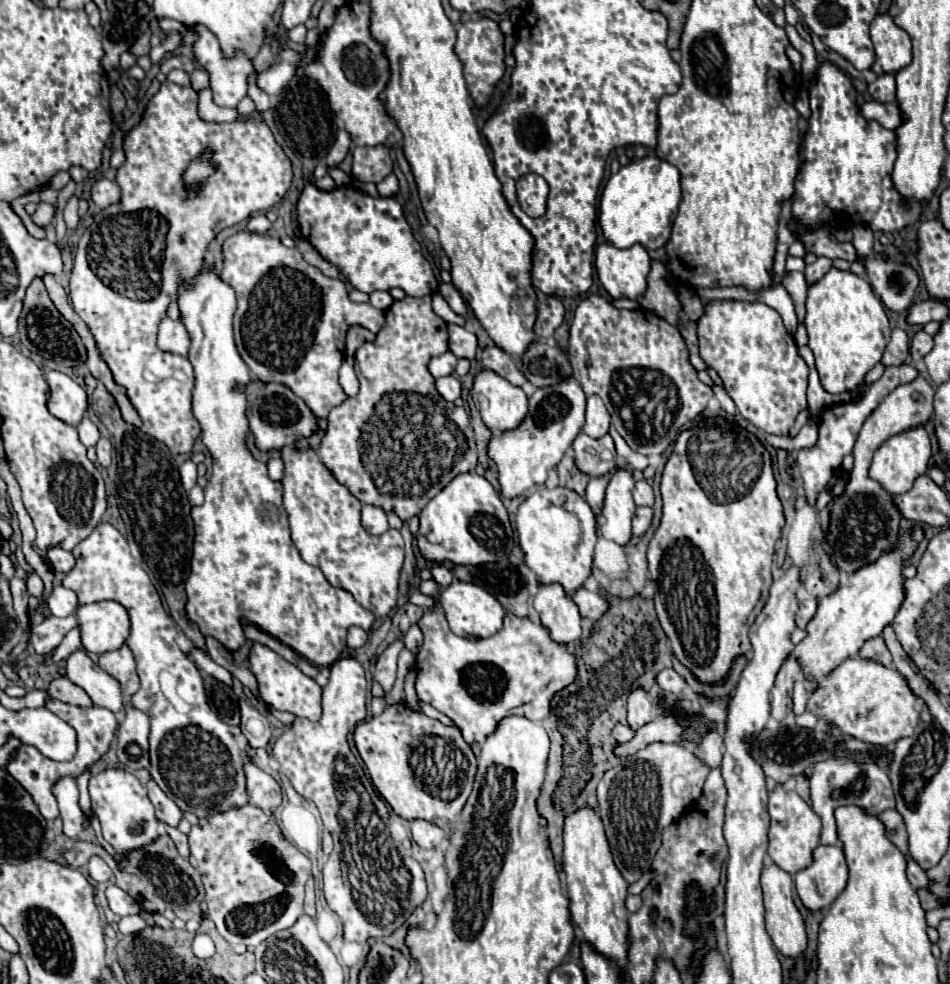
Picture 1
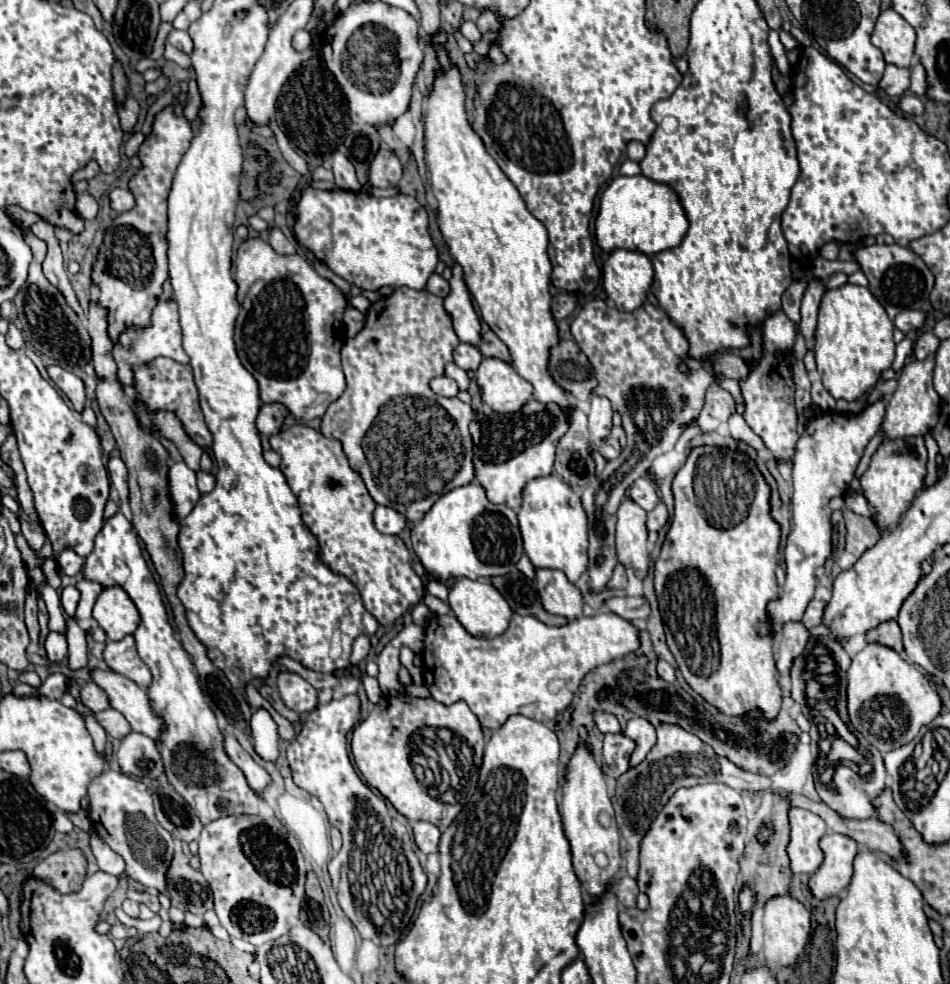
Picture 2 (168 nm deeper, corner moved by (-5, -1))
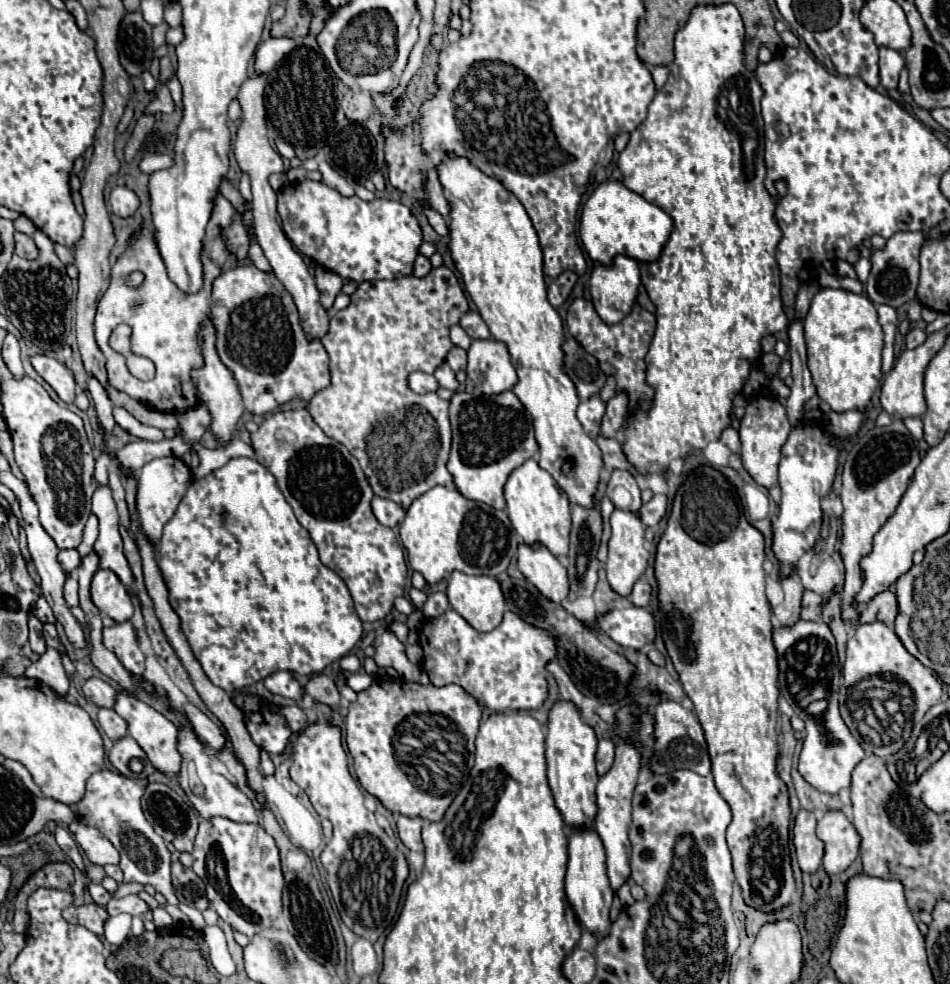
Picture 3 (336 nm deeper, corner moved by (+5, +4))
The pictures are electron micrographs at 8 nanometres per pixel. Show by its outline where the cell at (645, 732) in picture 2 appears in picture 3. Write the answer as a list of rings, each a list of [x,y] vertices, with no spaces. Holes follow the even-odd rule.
[[[618,742],[616,746],[616,758],[614,766],[598,780],[596,786],[596,830],[604,842],[606,848],[606,866],[608,866],[608,878],[612,892],[616,894],[620,886],[632,882],[630,880],[630,842],[628,842],[628,826],[632,824],[632,792],[636,788],[636,780],[640,774],[640,744],[626,744]]]

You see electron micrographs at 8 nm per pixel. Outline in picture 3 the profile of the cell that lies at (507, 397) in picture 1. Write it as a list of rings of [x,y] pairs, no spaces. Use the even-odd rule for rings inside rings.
[[[494,338],[472,340],[466,372],[484,394],[500,394],[518,382],[506,344]]]

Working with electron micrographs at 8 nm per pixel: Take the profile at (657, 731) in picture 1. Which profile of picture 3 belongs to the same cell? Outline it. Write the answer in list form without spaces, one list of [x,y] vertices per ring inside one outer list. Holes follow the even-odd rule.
[[[604,738],[604,740],[598,742],[598,752],[596,752],[596,770],[598,770],[598,776],[606,774],[612,768],[612,762],[614,762],[614,742]]]

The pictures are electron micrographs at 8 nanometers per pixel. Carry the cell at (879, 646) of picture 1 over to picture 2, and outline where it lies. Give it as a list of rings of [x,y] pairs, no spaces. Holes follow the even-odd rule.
[[[886,621],[882,625],[878,625],[876,629],[866,633],[866,643],[882,643],[894,651],[898,651],[898,655],[904,655],[904,647],[900,641],[900,627],[896,621]]]

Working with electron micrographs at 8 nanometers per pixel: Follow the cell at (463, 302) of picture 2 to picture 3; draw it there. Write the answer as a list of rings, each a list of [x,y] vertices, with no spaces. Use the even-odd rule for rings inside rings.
[[[452,326],[450,338],[452,338],[452,342],[454,342],[456,346],[460,346],[460,348],[464,348],[464,350],[468,350],[470,344],[472,344],[472,338],[468,338],[468,334],[466,334],[460,326]]]

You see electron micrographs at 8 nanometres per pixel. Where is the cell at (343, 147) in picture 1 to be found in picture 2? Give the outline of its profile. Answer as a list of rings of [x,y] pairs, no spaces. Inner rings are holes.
[[[334,153],[332,171],[334,171],[334,177],[336,177],[338,189],[344,189],[344,191],[358,191],[360,189],[354,165],[350,163],[350,159],[344,153]]]

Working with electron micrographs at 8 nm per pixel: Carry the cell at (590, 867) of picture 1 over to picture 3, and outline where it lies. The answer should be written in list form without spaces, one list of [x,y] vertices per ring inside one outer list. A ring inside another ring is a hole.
[[[558,700],[550,708],[546,726],[546,762],[548,762],[548,784],[552,788],[558,810],[564,816],[566,826],[582,826],[594,822],[596,816],[596,796],[594,788],[598,774],[594,768],[598,738],[594,728],[588,726],[578,708],[572,702]]]

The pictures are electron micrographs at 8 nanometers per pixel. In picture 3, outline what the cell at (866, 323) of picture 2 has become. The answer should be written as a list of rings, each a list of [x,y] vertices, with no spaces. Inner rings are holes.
[[[822,288],[804,318],[804,338],[808,350],[808,370],[822,402],[834,412],[866,412],[872,394],[882,380],[882,330],[874,304],[846,290]]]

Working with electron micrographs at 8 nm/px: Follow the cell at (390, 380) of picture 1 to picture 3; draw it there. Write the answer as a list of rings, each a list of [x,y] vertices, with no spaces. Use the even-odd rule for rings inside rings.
[[[440,266],[440,268],[432,268],[424,278],[416,278],[416,276],[404,276],[404,278],[396,278],[396,280],[368,280],[368,282],[360,282],[356,292],[350,296],[350,304],[336,312],[334,318],[330,318],[330,328],[328,328],[328,334],[322,340],[322,346],[326,348],[328,352],[328,358],[330,358],[330,386],[326,386],[324,390],[320,390],[308,404],[308,410],[312,414],[312,418],[318,422],[318,426],[328,434],[332,436],[334,440],[342,442],[352,456],[356,456],[360,460],[360,466],[374,490],[376,496],[382,496],[382,498],[390,498],[394,500],[396,504],[400,504],[404,510],[408,510],[408,506],[412,504],[412,500],[416,500],[420,494],[428,492],[430,488],[434,486],[446,486],[446,488],[454,488],[454,480],[452,480],[452,474],[446,470],[446,462],[448,462],[448,454],[450,454],[450,420],[448,420],[448,408],[450,408],[450,402],[448,400],[442,400],[438,398],[436,394],[414,394],[408,384],[406,384],[406,378],[412,370],[424,370],[424,372],[434,372],[446,358],[448,350],[454,348],[452,340],[450,340],[450,326],[452,324],[458,324],[458,320],[468,312],[468,300],[458,284],[458,278],[454,276],[454,272],[446,266]]]

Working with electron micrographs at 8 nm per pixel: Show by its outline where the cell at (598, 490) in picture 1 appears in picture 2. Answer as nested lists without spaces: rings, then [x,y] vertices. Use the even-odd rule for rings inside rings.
[[[592,299],[572,321],[570,331],[594,367],[598,379],[594,393],[612,403],[612,409],[622,415],[622,427],[626,431],[626,445],[618,459],[608,461],[600,477],[594,479],[582,495],[582,505],[588,513],[590,589],[602,591],[618,563],[614,525],[620,501],[628,487],[648,473],[650,463],[670,451],[684,429],[698,419],[714,375],[706,371],[698,359],[690,357],[690,345],[684,333],[672,325],[662,309],[650,303],[626,313],[602,299]],[[680,365],[686,365],[686,371],[680,371]]]

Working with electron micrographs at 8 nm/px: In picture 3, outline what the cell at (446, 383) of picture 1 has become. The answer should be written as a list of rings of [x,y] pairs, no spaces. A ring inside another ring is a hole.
[[[416,370],[416,372],[412,372],[408,376],[408,386],[416,394],[426,394],[426,392],[434,392],[438,388],[438,382],[436,382],[436,378],[432,374],[426,374],[426,372]]]

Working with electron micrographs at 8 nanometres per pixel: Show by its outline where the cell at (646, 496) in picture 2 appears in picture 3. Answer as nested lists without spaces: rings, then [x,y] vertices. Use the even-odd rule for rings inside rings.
[[[614,470],[614,472],[610,474],[608,484],[606,484],[608,496],[612,494],[614,486],[624,486],[624,488],[630,490],[630,494],[632,494],[632,506],[630,506],[630,512],[638,512],[640,506],[642,506],[642,502],[640,502],[640,488],[638,488],[638,484],[636,484],[634,474],[630,474],[628,470]]]

